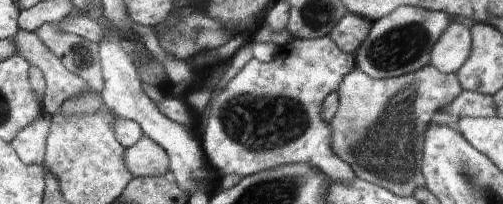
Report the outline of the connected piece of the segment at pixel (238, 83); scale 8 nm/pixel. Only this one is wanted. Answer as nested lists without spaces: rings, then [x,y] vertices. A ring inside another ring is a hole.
[[[325,35],[316,39],[293,39],[283,45],[280,45],[277,54],[270,62],[262,62],[253,57],[246,65],[239,70],[239,73],[231,78],[228,85],[215,96],[212,100],[209,118],[207,118],[207,126],[202,139],[204,156],[207,162],[214,170],[217,170],[219,176],[224,177],[227,174],[239,174],[239,176],[247,176],[265,169],[273,169],[281,165],[291,163],[309,163],[312,167],[319,167],[333,181],[344,182],[349,185],[351,181],[356,179],[356,174],[353,169],[343,162],[332,149],[332,126],[330,121],[326,121],[322,117],[322,102],[325,97],[331,92],[335,92],[340,87],[342,79],[347,76],[355,68],[354,53],[343,52],[329,35]]]

